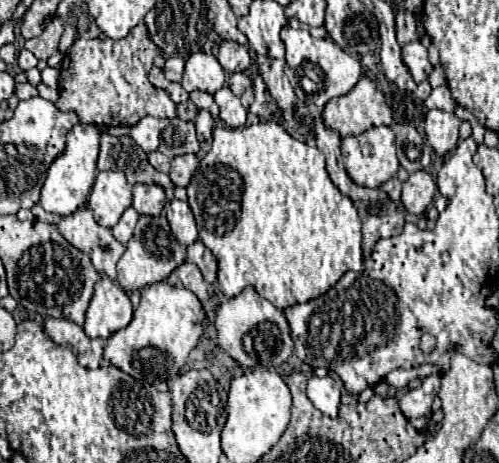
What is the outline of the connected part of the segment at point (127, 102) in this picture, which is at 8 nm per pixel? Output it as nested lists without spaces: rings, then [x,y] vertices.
[[[144,24],[132,28],[128,36],[120,40],[84,40],[78,38],[66,52],[60,66],[60,100],[56,106],[64,112],[72,110],[78,114],[82,124],[104,124],[104,126],[134,126],[144,116],[174,118],[176,104],[172,98],[154,88],[148,80],[152,60],[158,56],[158,46],[148,38]]]

